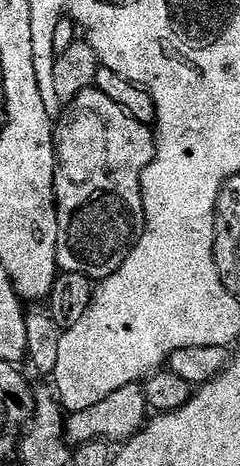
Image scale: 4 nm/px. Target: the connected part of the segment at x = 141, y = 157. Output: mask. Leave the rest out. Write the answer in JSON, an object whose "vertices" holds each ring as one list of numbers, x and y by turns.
{"vertices":[[93,85,87,87,78,97,74,97,72,102,63,108,64,116,58,119,58,126,54,131,56,140,56,212,58,213,58,257,56,266,61,272,84,274,91,281,99,281,110,277,123,265,126,257,134,249,134,245,139,241,144,230,144,198,142,197,142,173,150,165,150,161,156,152,156,136,153,128,146,123,140,123,118,101,110,101,106,93,102,93,100,88]]}

